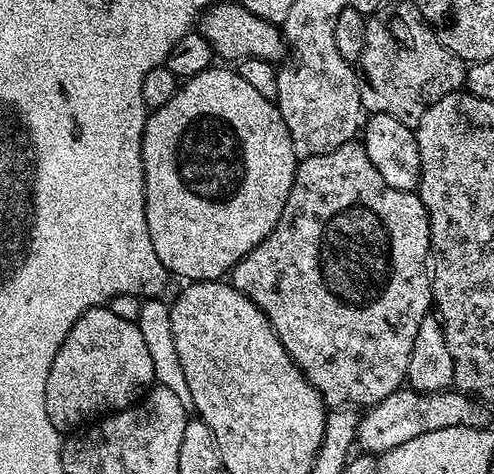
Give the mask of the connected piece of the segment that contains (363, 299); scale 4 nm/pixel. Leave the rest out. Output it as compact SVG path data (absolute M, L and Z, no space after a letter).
M353 139L342 143L342 147L326 155L305 157L297 164L290 195L286 195L286 207L282 207L282 215L274 231L270 231L270 235L266 235L266 239L262 239L262 243L258 243L258 247L254 247L254 251L250 251L232 269L230 284L264 312L282 347L286 347L290 359L294 359L294 363L304 372L304 378L316 388L328 409L361 407L360 405L371 407L405 384L410 367L410 351L414 347L414 338L418 336L418 327L422 319L429 316L434 305L430 272L431 251L428 212L419 192L390 187L390 183L386 183L386 179L378 175L378 167L370 163L370 155L366 155L363 144Z

